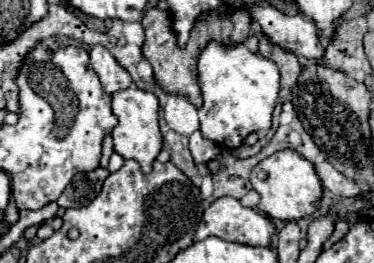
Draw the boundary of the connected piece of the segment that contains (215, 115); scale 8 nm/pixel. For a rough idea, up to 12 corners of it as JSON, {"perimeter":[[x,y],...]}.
{"perimeter":[[210,41],[198,57],[200,131],[236,149],[268,131],[272,59]]}

